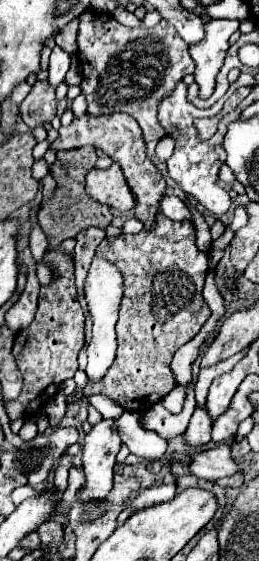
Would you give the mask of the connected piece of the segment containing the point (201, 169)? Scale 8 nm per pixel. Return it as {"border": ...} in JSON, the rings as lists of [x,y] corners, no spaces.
{"border":[[[179,81],[179,85],[175,85],[175,89],[169,93],[169,97],[165,97],[159,103],[159,123],[165,129],[165,135],[175,139],[175,151],[173,155],[167,159],[167,171],[169,177],[191,197],[195,197],[207,211],[215,213],[215,215],[223,215],[229,211],[231,205],[231,197],[229,193],[215,185],[217,177],[219,177],[219,167],[225,163],[225,153],[223,153],[223,137],[227,133],[227,127],[219,127],[219,141],[205,141],[199,143],[197,141],[197,133],[193,127],[193,119],[195,117],[207,117],[205,111],[197,109],[195,105],[189,103],[187,99],[187,85],[183,81]]]}

